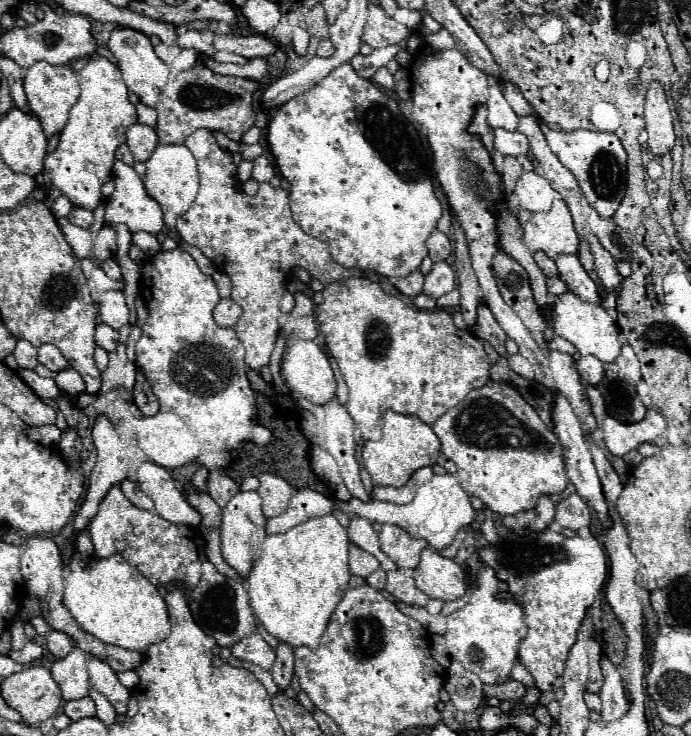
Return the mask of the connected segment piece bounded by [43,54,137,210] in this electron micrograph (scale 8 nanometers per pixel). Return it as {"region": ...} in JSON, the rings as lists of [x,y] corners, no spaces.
{"region":[[[95,54],[79,72],[81,94],[71,108],[67,126],[61,132],[59,146],[45,156],[45,176],[73,204],[93,210],[101,202],[101,186],[111,180],[115,150],[125,142],[125,132],[137,122],[135,106],[129,102],[129,90],[119,68],[107,58]]]}

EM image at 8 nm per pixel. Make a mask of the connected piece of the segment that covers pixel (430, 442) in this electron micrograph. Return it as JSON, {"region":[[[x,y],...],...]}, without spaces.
{"region":[[[385,412],[383,436],[377,442],[365,442],[363,464],[369,470],[377,486],[405,486],[415,470],[423,466],[438,464],[443,467],[445,456],[441,452],[441,442],[431,426],[421,422],[417,416]]]}

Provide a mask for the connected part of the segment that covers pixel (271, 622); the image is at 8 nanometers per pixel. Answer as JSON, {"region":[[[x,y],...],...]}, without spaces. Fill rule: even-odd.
{"region":[[[333,514],[309,518],[295,528],[283,532],[283,534],[267,534],[263,544],[257,550],[253,570],[247,578],[249,582],[249,604],[253,608],[253,614],[263,624],[263,628],[273,634],[277,640],[295,646],[309,646],[317,648],[319,638],[323,636],[327,622],[337,608],[341,596],[349,588],[349,564],[347,564],[347,548],[349,538],[345,528],[335,520]]]}

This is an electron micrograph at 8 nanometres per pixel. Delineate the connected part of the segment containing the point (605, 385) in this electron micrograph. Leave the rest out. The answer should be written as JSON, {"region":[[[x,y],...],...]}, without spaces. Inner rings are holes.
{"region":[[[615,366],[605,368],[605,380],[597,384],[605,398],[607,414],[613,414],[621,422],[639,422],[645,418],[647,408],[635,392],[635,384],[623,378]]]}

